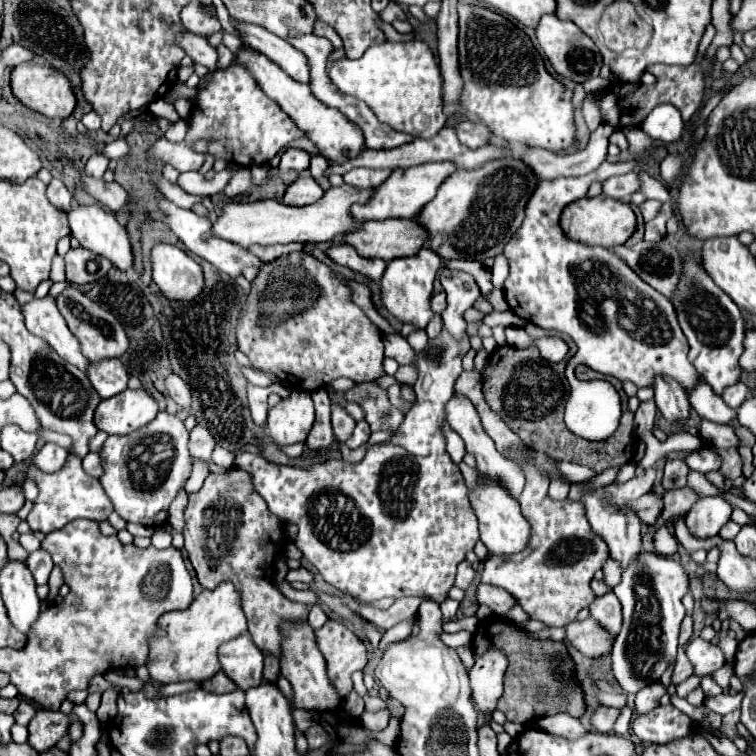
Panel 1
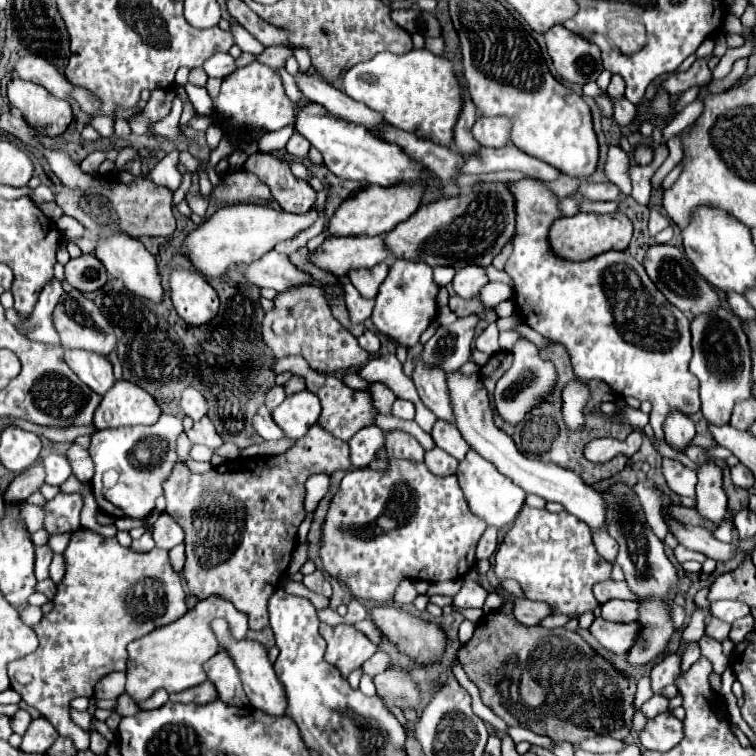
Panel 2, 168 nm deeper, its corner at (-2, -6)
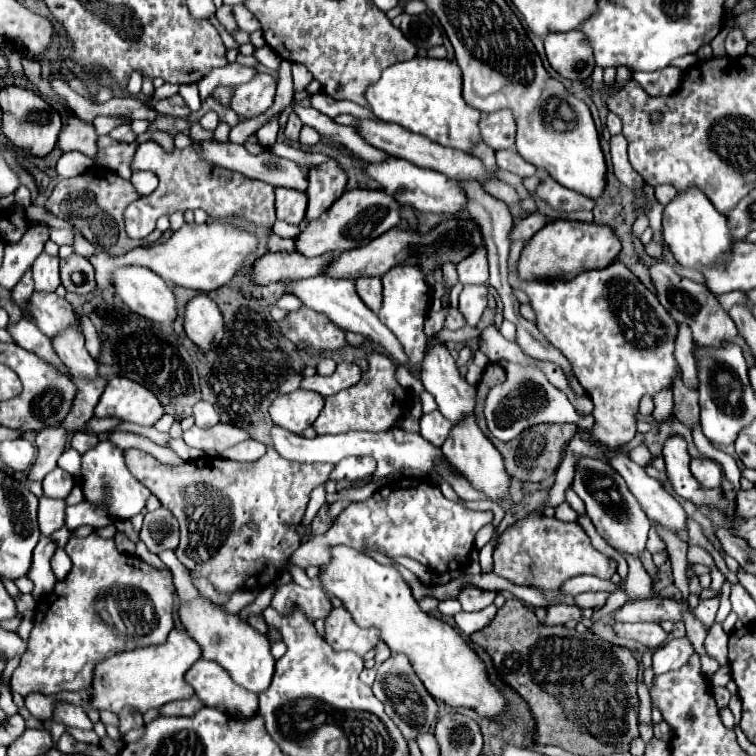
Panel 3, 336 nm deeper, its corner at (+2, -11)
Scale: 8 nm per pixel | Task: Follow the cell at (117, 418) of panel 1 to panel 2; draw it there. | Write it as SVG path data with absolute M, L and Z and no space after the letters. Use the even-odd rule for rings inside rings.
M117 380L97 406L93 424L99 430L135 424L155 424L159 416L161 408L155 398L151 398L151 394L147 394L133 382Z

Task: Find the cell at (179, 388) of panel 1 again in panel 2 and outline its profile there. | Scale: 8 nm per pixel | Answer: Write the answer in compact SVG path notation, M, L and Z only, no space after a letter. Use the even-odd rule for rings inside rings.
M187 388L187 390L183 392L181 406L183 406L185 414L187 414L189 418L193 418L195 422L201 420L201 418L207 414L207 410L209 410L209 408L207 408L207 400L205 400L203 394L201 394L199 390L195 390L195 388Z

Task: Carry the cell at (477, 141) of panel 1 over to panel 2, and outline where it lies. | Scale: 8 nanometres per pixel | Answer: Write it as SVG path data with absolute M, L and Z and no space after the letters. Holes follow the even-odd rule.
M503 116L479 118L473 126L473 136L481 142L481 146L491 146L491 148L505 146L511 136L511 120Z

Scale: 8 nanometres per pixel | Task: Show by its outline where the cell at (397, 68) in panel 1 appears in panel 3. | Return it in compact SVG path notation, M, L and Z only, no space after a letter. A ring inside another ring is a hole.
M415 57L411 61L395 63L383 69L377 83L367 87L365 101L377 119L399 123L401 127L425 135L443 147L469 151L475 141L481 141L481 113L463 101L461 69L455 61Z

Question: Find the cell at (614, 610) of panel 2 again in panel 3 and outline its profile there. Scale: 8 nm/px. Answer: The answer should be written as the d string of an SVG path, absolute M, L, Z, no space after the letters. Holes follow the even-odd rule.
M649 599L649 601L627 601L615 611L615 621L653 621L661 623L665 619L679 621L681 611L689 611L687 605L677 599Z

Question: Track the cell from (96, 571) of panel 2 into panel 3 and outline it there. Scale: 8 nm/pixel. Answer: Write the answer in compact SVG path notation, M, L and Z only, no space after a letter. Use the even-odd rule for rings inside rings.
M95 533L89 537L71 537L65 545L67 555L73 561L69 575L55 585L55 589L37 601L33 629L29 635L29 649L21 657L19 667L13 671L11 689L21 697L33 691L53 695L59 691L79 691L91 685L95 665L103 659L131 651L137 647L163 643L173 629L173 595L175 587L167 569L155 569L137 555L123 555L115 549L113 539L101 539Z

